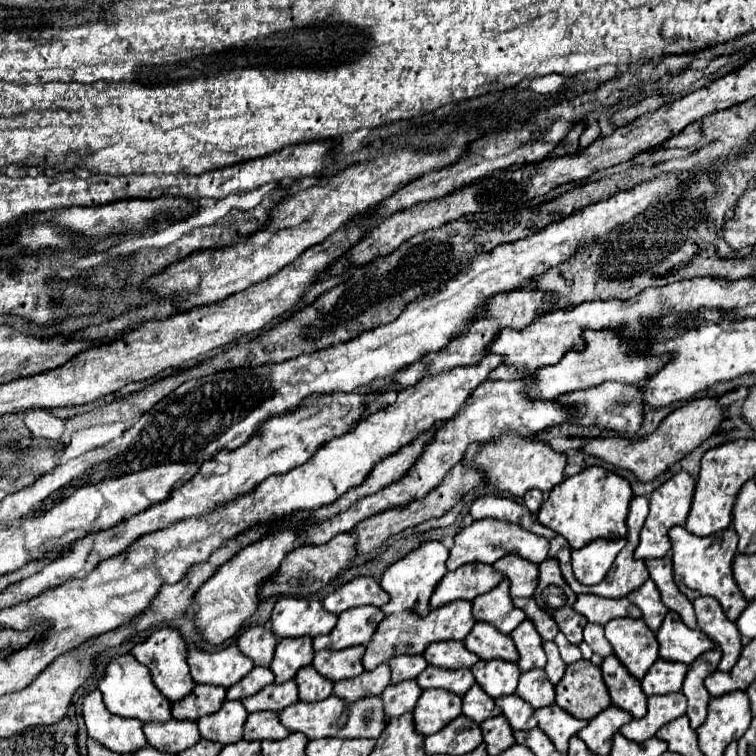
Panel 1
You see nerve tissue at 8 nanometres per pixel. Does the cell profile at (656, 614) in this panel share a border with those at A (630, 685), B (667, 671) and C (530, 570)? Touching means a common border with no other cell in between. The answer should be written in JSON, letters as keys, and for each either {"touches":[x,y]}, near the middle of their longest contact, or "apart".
{"A":"apart","B":"apart","C":"apart"}

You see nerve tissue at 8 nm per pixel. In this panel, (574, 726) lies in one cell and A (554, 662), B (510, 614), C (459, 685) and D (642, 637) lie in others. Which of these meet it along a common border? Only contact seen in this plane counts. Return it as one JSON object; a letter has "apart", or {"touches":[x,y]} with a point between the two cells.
{"A":"apart","B":"apart","C":"apart","D":"apart"}

